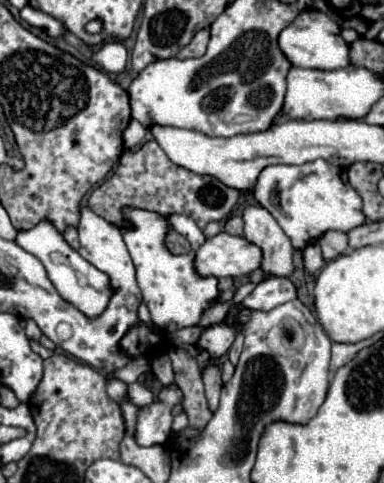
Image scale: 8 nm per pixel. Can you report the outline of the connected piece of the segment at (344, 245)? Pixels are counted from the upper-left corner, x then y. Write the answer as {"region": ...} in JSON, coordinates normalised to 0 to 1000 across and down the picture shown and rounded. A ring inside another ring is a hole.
{"region":[[[852,478],[846,487],[836,487],[831,503],[836,503],[836,516],[841,516],[846,540],[862,540],[862,536],[893,528],[898,520],[909,520],[904,482],[893,482],[893,478]]]}

